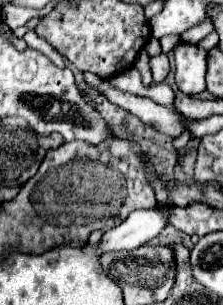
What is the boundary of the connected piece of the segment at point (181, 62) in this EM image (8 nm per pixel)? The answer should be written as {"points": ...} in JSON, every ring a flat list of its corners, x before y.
{"points":[[179,43,173,49,173,59,175,59,175,83,179,91,191,97,205,91,207,51,191,43]]}

